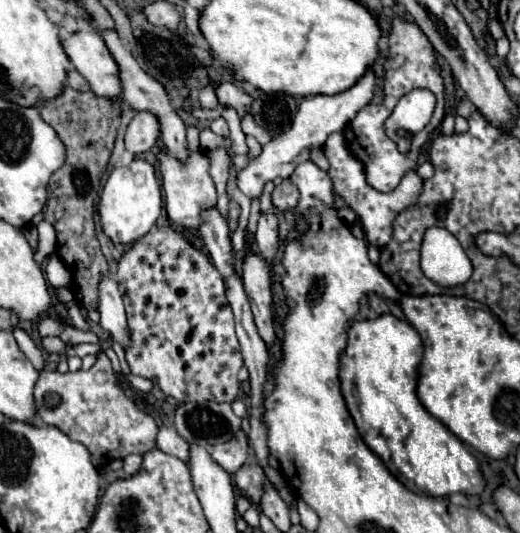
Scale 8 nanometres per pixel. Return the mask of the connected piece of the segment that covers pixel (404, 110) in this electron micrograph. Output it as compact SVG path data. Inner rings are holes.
M417 89L401 97L399 103L395 105L395 111L385 121L387 137L391 137L401 151L409 151L413 135L429 123L433 109L435 109L435 95L431 91ZM397 131L405 131L405 135L399 135Z

